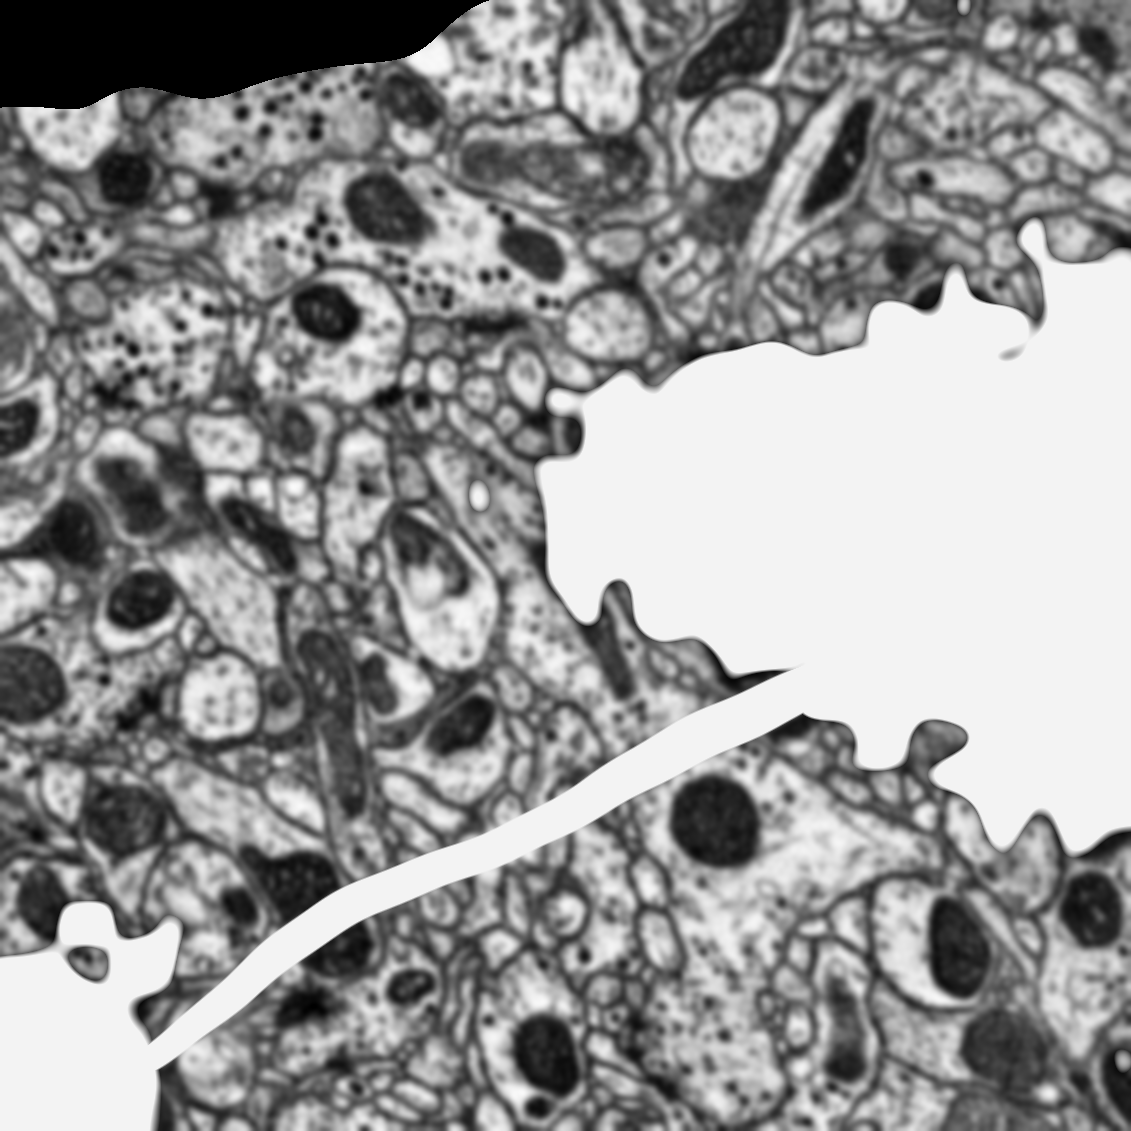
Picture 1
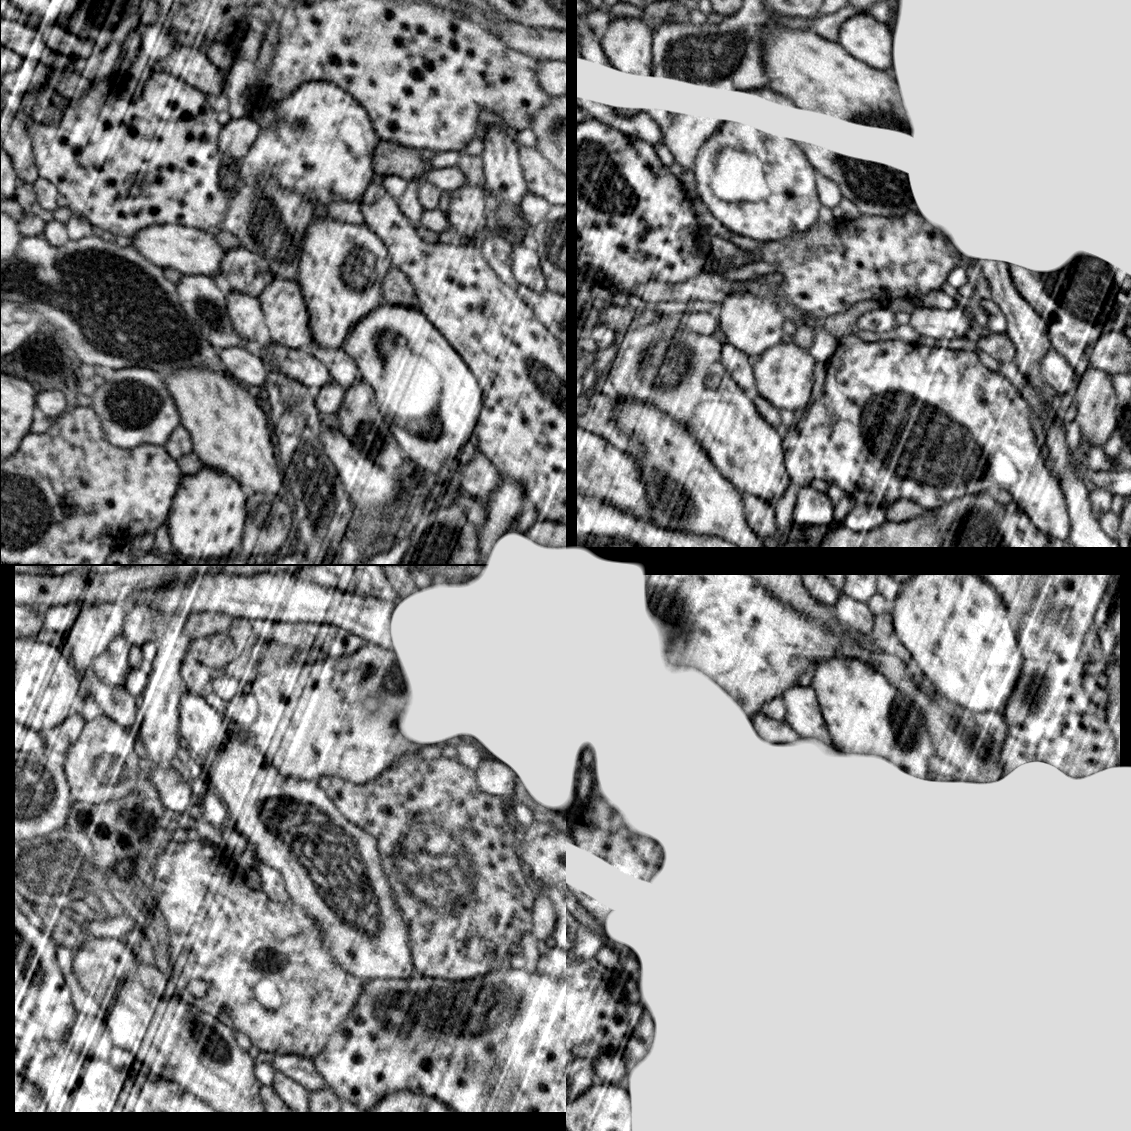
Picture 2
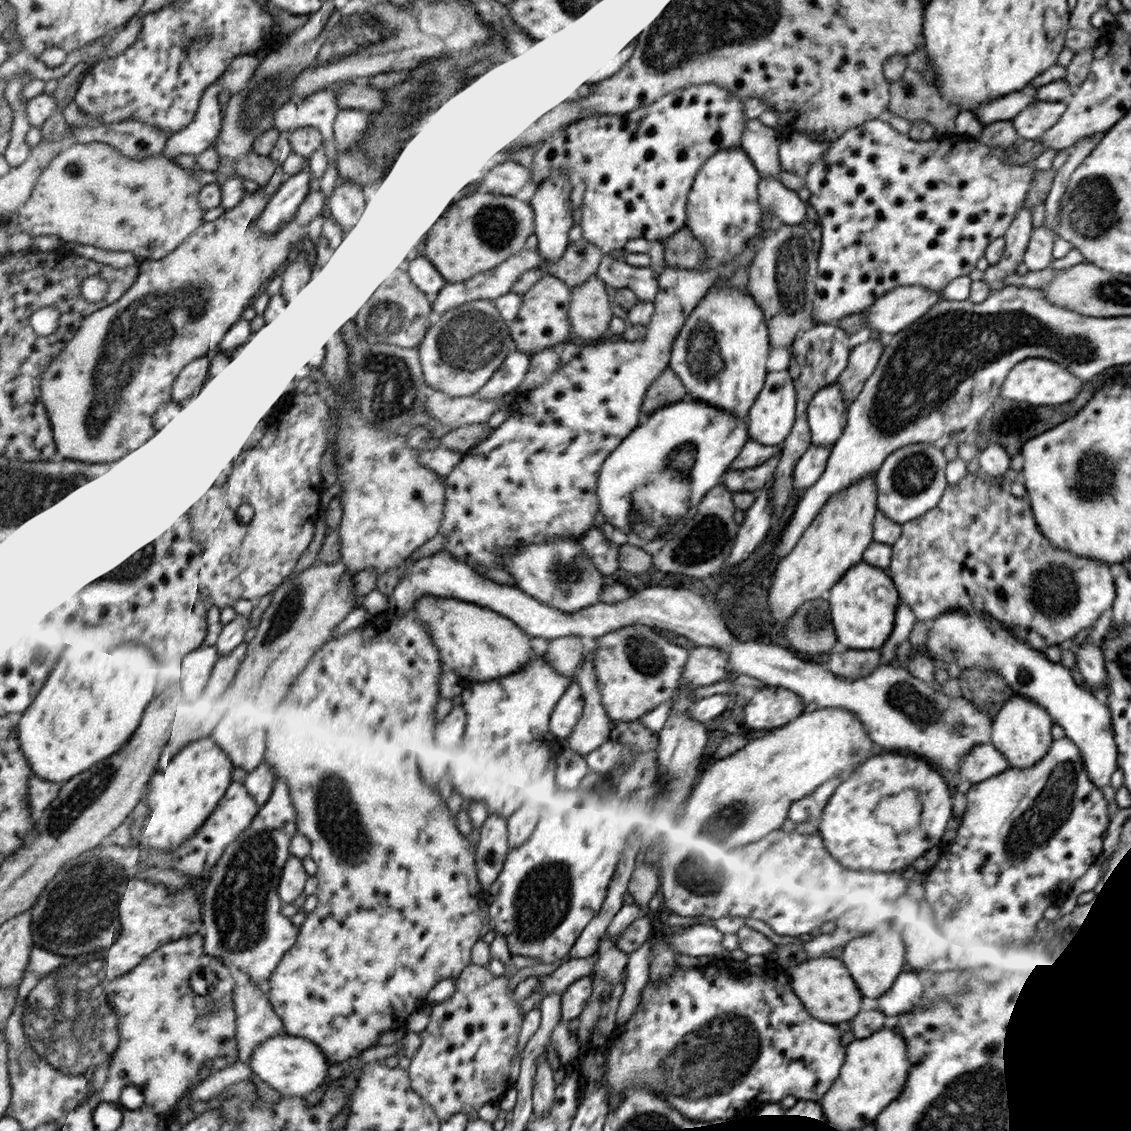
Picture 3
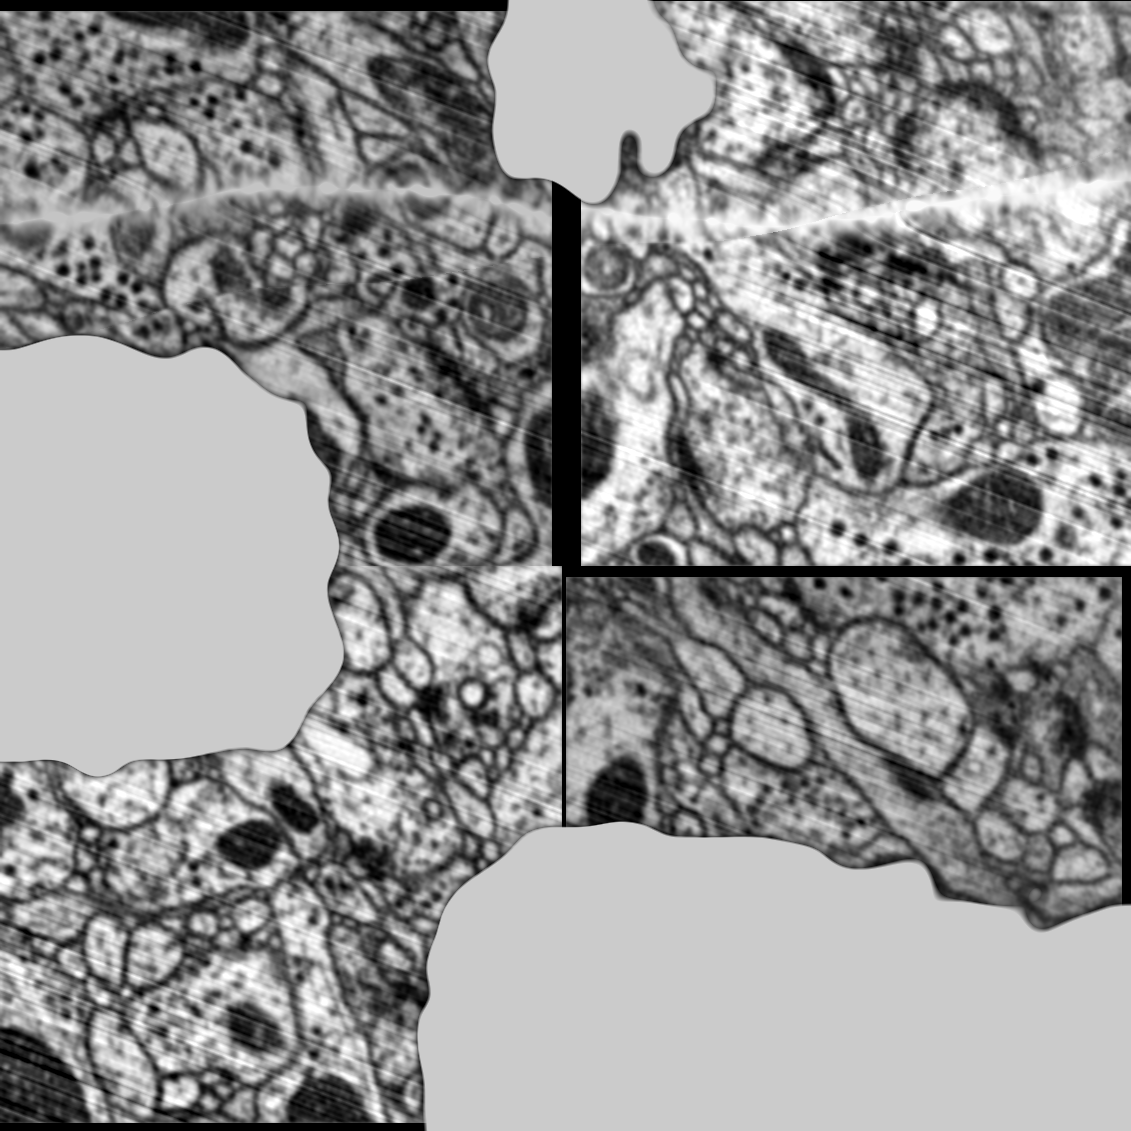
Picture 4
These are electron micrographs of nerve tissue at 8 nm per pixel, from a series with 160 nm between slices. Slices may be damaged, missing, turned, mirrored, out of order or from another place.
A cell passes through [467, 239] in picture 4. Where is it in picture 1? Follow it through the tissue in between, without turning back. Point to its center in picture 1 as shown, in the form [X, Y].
[611, 325]

